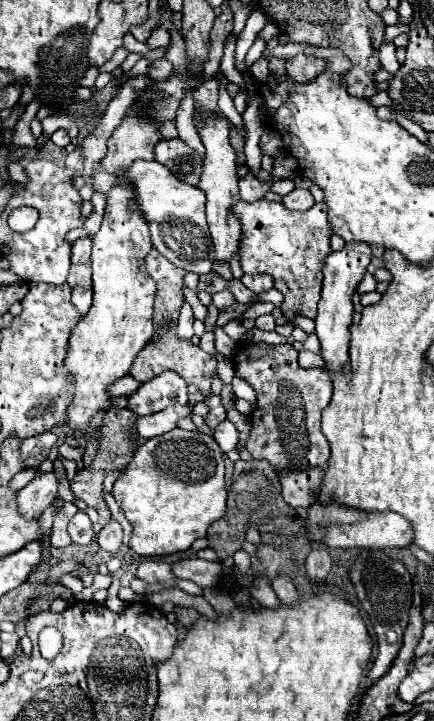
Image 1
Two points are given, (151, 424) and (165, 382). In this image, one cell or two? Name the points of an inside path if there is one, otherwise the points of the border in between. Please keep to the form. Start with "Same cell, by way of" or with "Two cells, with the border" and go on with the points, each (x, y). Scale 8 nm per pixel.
Two cells, with the border (138, 416), (153, 415), (154, 413), (159, 413), (160, 411), (163, 411), (164, 409), (167, 409), (168, 407), (174, 405), (188, 404)

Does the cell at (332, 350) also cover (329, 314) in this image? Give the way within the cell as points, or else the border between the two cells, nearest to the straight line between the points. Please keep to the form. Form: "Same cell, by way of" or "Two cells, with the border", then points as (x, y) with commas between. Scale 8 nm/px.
Same cell, by way of (329, 336)

